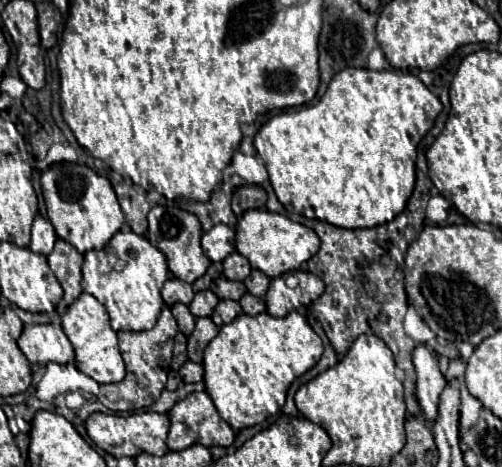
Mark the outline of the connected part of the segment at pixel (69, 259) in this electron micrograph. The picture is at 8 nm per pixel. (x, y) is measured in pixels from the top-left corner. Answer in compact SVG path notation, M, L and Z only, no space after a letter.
M58 239L53 251L47 256L47 261L50 269L56 273L56 279L62 283L62 289L64 289L62 303L56 309L58 313L64 313L64 309L82 293L80 267L82 267L84 255L78 253L70 243Z

